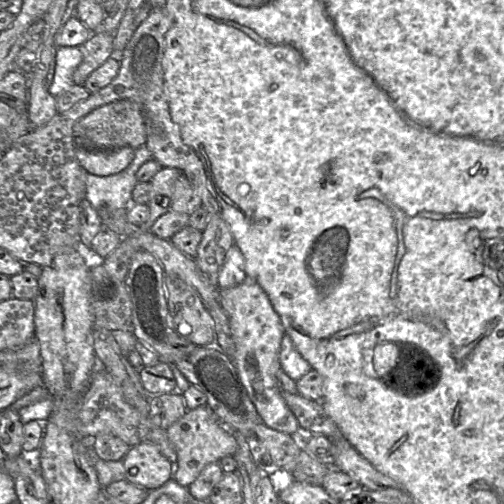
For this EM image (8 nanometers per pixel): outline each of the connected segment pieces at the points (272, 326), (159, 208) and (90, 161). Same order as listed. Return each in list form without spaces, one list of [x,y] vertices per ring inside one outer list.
[[[248,277],[234,287],[219,290],[219,301],[228,316],[234,343],[234,354],[230,359],[262,423],[269,428],[292,435],[300,428],[281,395],[276,379],[276,374],[281,368],[279,353],[285,335],[278,313],[262,287]]]
[[[162,167],[150,180],[152,185],[151,196],[147,204],[149,217],[146,222],[139,225],[142,229],[150,231],[151,226],[159,216],[169,210],[174,184],[182,172],[173,167]]]
[[[121,147],[114,150],[86,150],[75,149],[75,156],[79,164],[89,174],[109,176],[124,170],[133,160],[135,149]]]

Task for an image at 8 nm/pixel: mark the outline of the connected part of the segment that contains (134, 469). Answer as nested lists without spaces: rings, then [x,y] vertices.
[[[144,441],[131,446],[121,461],[125,479],[147,490],[162,486],[174,472],[174,465],[159,449]]]

